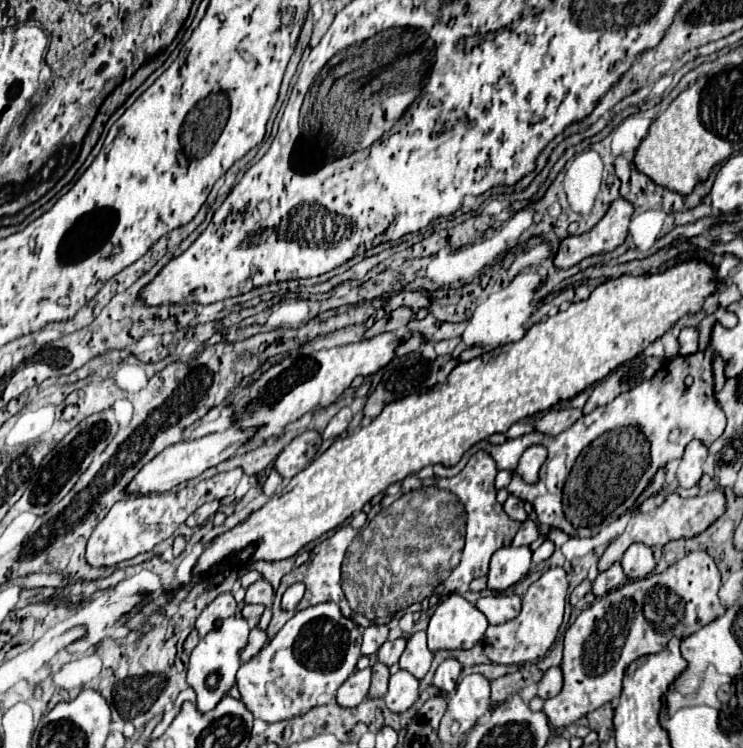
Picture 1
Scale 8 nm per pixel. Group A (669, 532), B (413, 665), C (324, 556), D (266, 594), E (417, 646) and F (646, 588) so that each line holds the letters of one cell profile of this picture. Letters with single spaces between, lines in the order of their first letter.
A
B E
C
D
F

